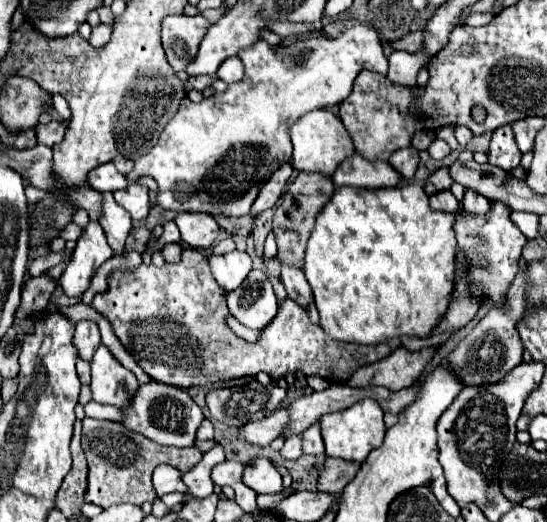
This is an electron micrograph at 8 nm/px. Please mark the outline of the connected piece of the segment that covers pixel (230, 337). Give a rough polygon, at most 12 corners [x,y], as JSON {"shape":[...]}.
{"shape":[[207,256],[113,270],[91,308],[153,380],[347,382],[391,352],[289,298],[257,344]]}

